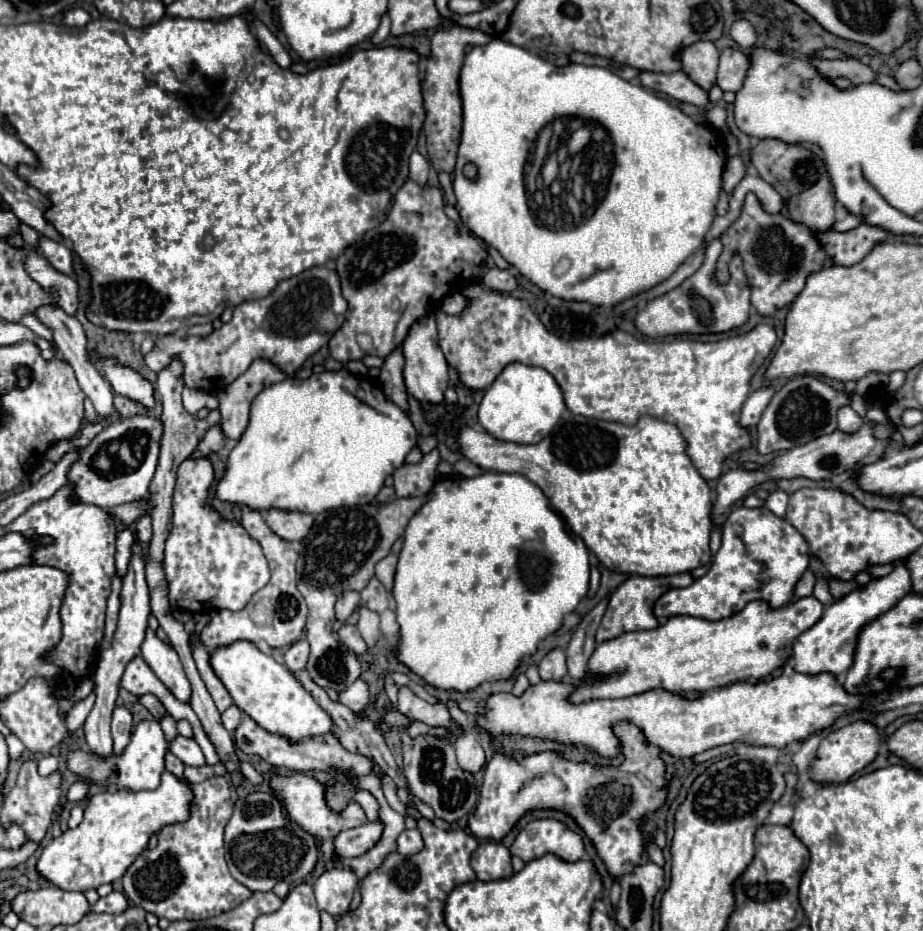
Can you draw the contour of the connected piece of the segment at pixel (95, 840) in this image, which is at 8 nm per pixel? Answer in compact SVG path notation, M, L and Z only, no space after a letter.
M169 771L163 773L161 785L155 791L105 791L89 797L85 817L79 827L67 829L53 839L37 861L37 873L53 887L63 891L97 889L103 883L121 879L127 867L147 847L151 833L163 825L185 821L189 817L189 803L193 795L187 783L181 783Z

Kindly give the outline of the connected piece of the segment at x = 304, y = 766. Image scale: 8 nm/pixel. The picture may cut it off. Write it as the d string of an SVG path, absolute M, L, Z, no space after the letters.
M247 715L241 717L241 723L235 729L235 747L239 747L247 755L259 755L267 763L271 763L275 767L285 767L285 769L291 769L291 771L325 771L325 773L333 773L339 767L339 771L345 771L345 769L355 771L357 777L363 777L367 773L371 773L371 761L365 755L345 751L335 737L329 737L329 739L303 739L299 743L289 743L285 737L271 735L265 729L261 729Z

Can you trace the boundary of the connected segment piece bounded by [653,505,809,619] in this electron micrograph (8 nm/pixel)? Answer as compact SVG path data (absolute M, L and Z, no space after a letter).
M735 507L725 521L721 549L711 569L689 587L663 593L653 605L653 615L657 619L669 619L673 615L723 619L741 611L749 601L765 601L769 607L779 609L789 603L797 579L807 569L807 553L809 545L803 535L785 519L775 517L767 507Z

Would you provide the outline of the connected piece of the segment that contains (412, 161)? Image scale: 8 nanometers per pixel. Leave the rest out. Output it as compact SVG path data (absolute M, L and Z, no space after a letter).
M413 151L409 157L409 177L429 177L429 163L419 151Z

